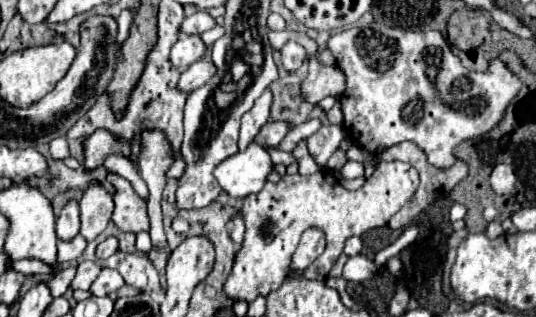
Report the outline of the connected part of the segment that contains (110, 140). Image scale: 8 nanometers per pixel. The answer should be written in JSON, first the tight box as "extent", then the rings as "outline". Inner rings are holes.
{"extent":[82,128,132,172],"outline":[[[98,128],[90,136],[86,136],[82,140],[82,146],[84,146],[82,166],[86,172],[92,172],[98,166],[102,166],[110,154],[132,158],[132,144],[126,138],[116,138],[116,134],[104,128]]]}

